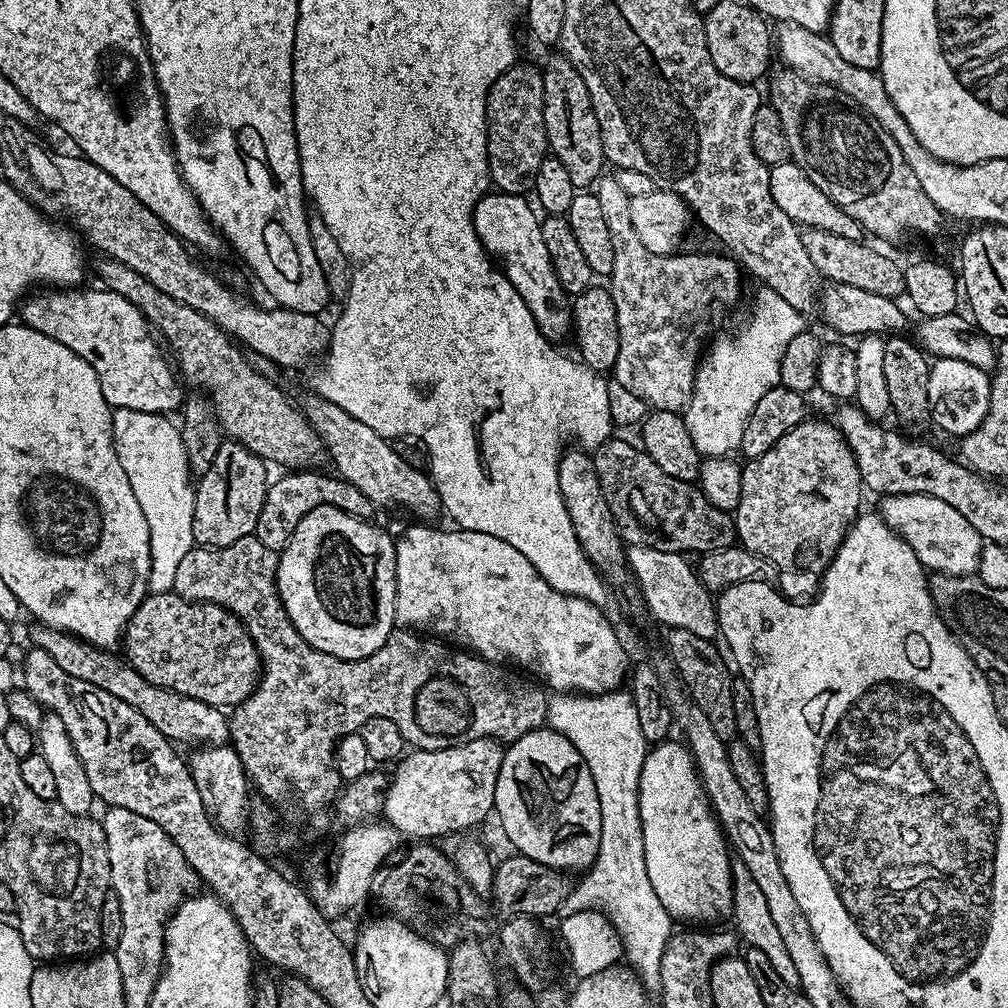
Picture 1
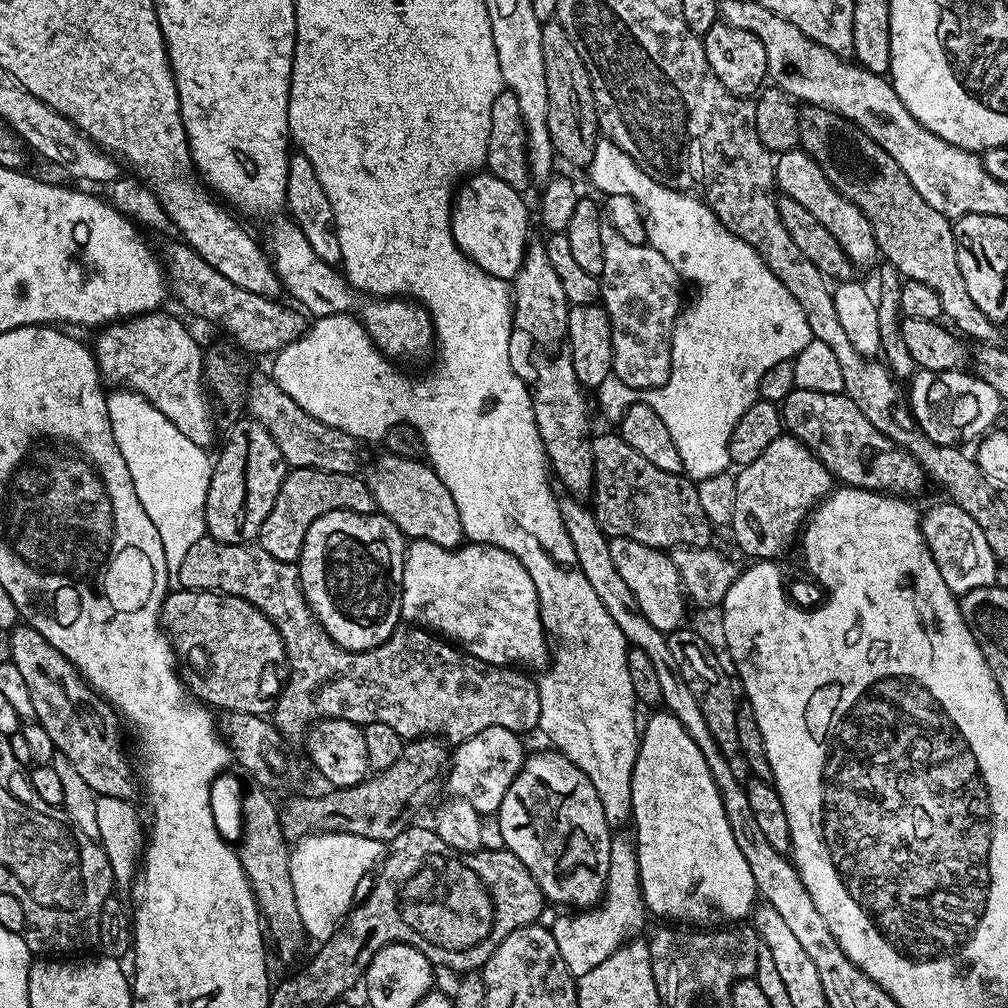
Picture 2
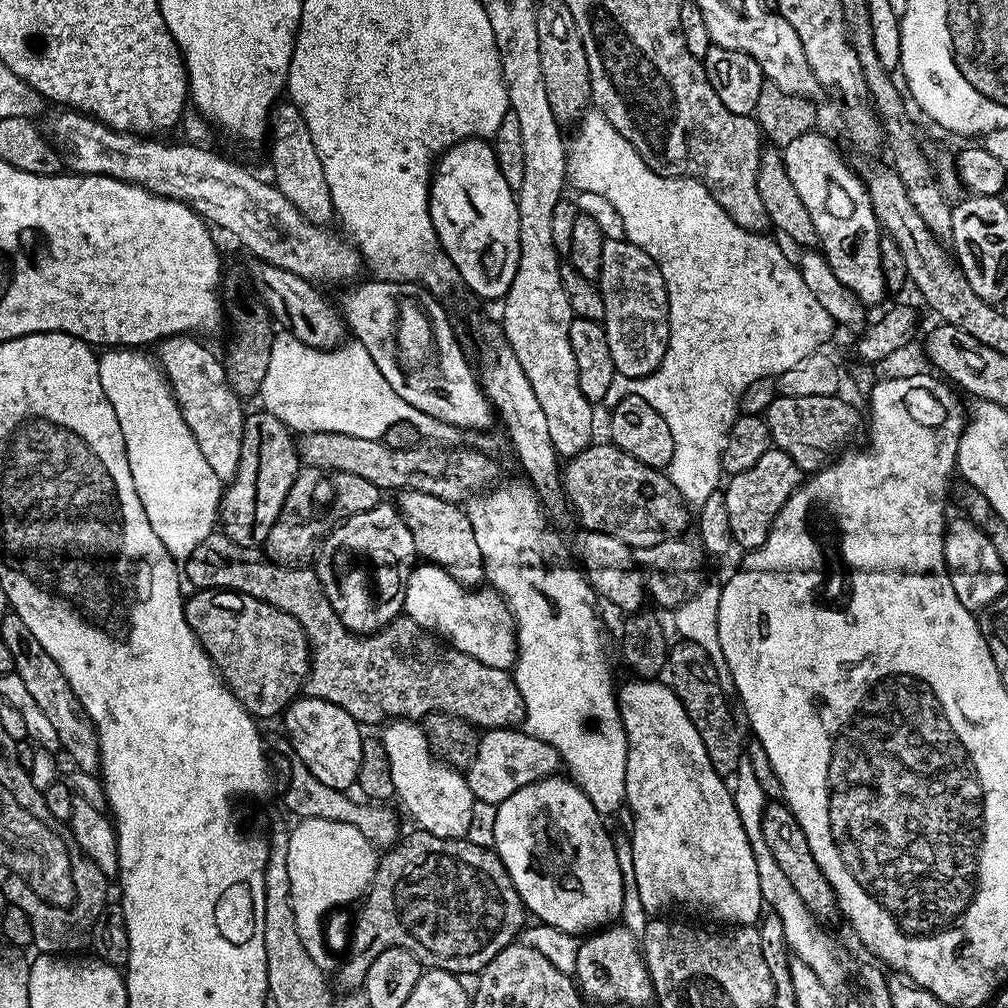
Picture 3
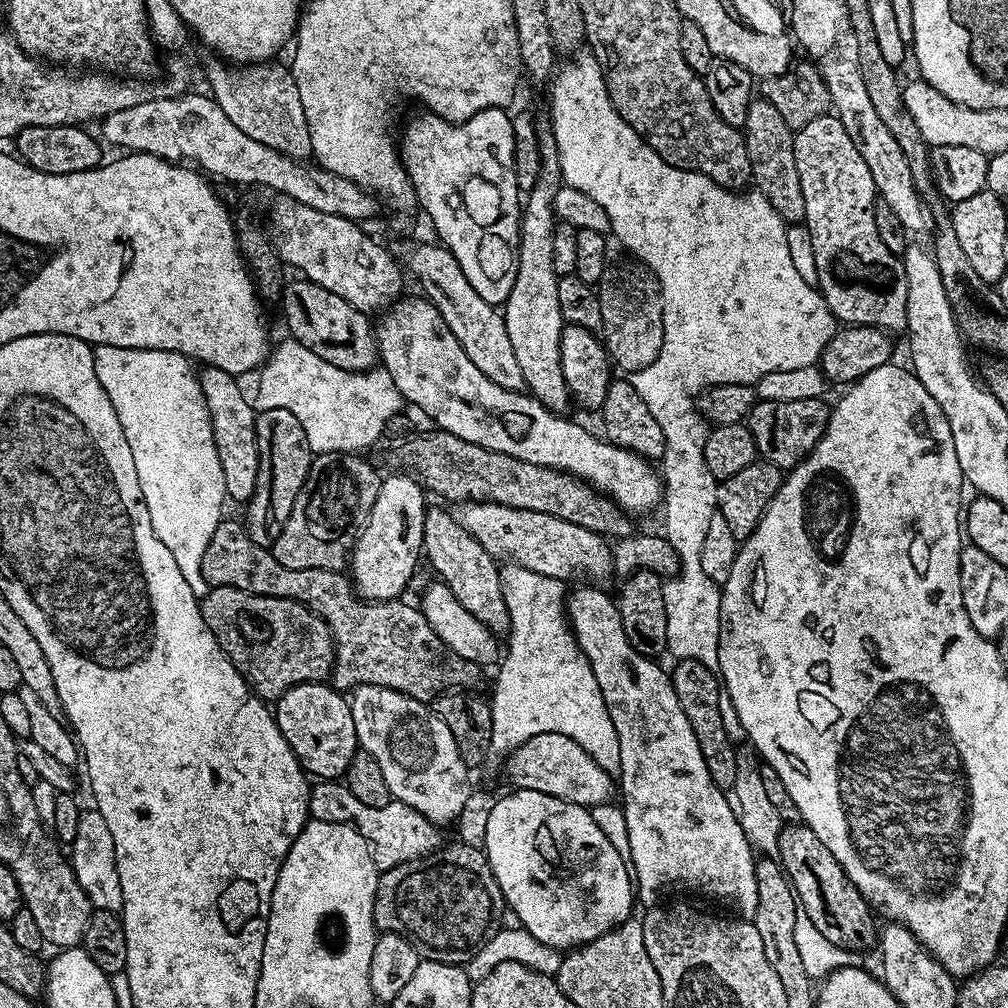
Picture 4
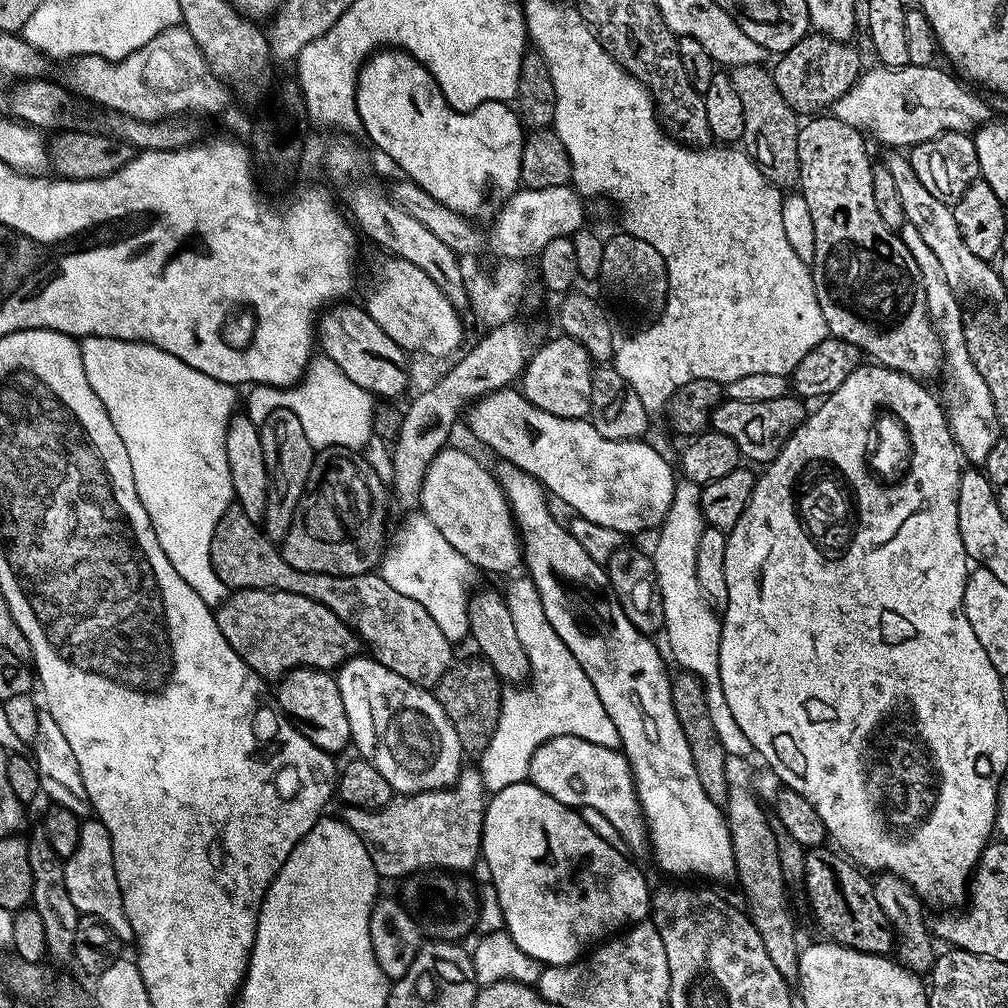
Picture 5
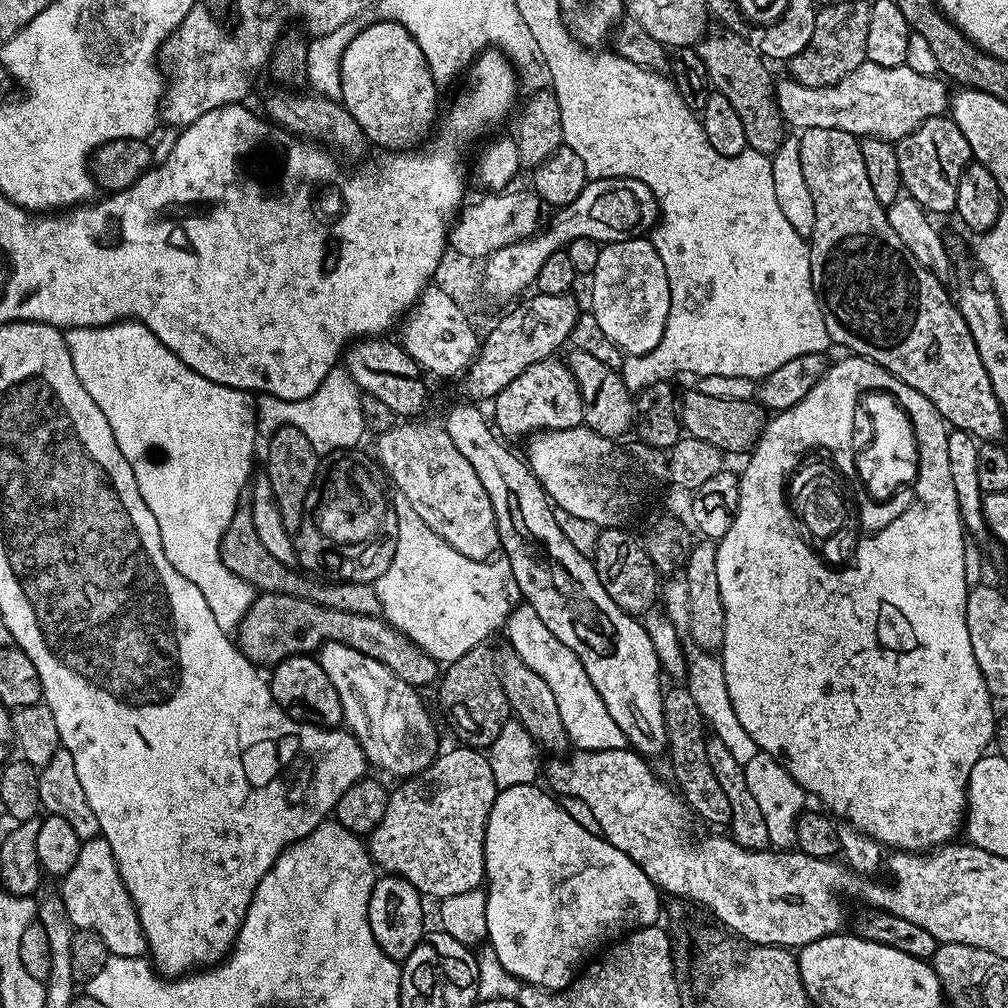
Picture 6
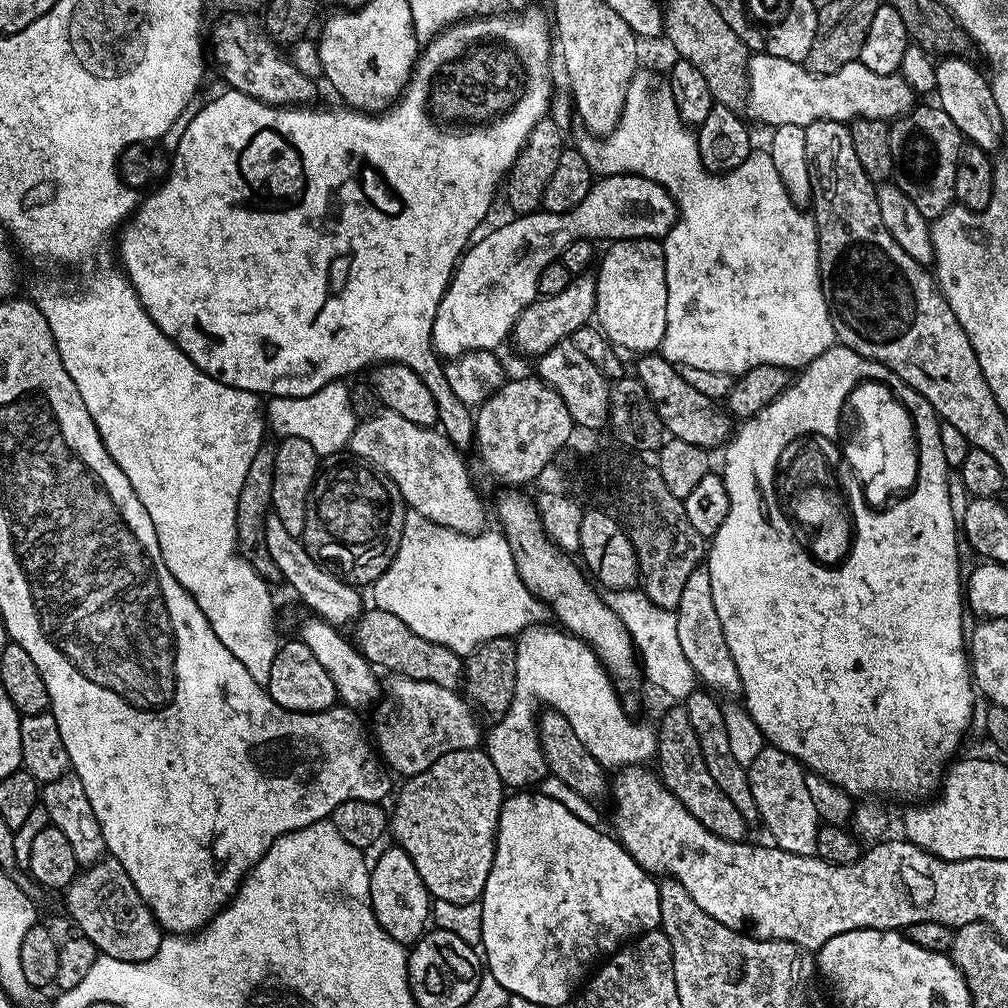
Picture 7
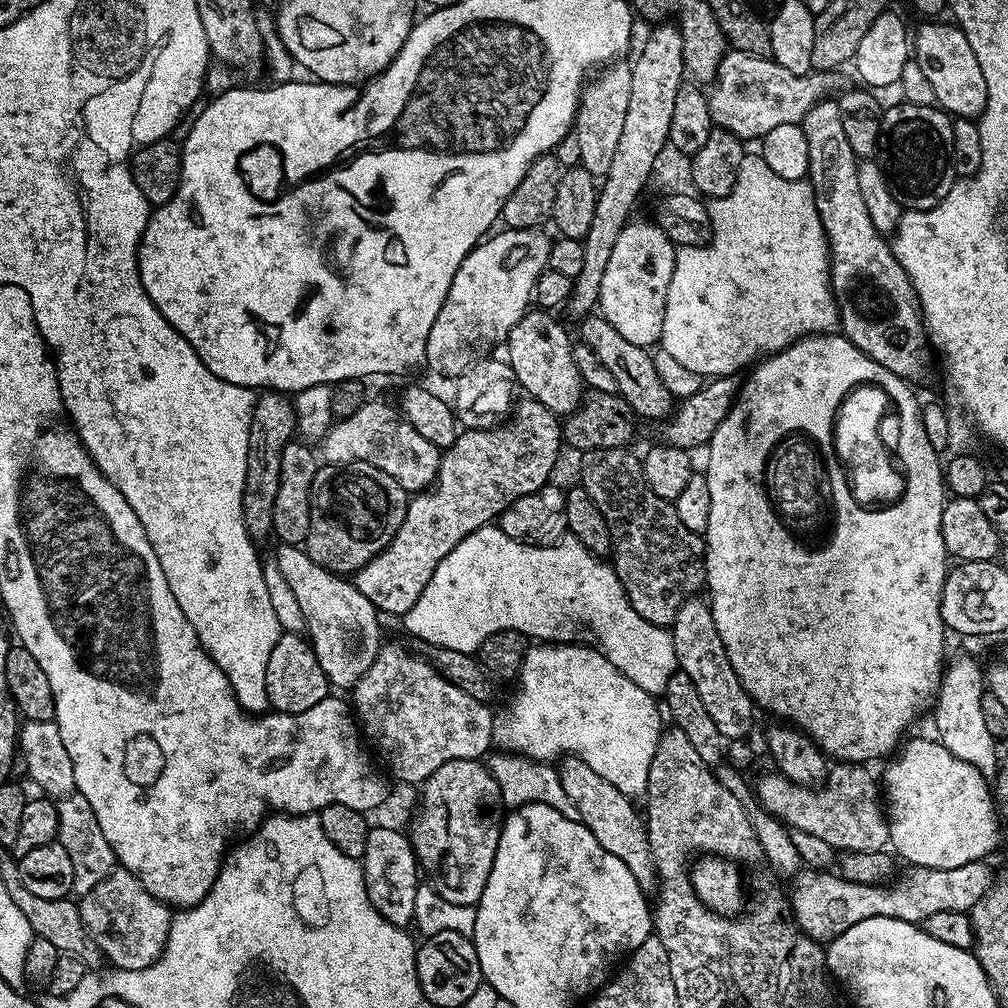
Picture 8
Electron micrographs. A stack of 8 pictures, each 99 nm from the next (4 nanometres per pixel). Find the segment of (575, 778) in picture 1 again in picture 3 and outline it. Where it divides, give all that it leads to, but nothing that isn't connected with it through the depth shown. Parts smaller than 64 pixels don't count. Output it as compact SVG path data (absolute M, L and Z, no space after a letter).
M563 775L547 776L545 780L534 782L530 786L522 786L514 794L510 794L510 798L506 798L495 809L495 820L490 825L490 833L493 836L494 851L500 857L502 866L510 874L510 882L514 882L514 890L518 890L518 894L522 898L525 909L529 913L536 915L535 919L542 924L549 924L558 930L562 930L566 934L577 938L583 937L585 934L595 933L597 930L603 930L613 922L621 919L620 911L622 910L622 870L618 870L618 848L612 845L612 836L604 829L606 824L605 817L601 816L598 810L594 810L594 806L590 802L590 798L580 785L571 779L565 778Z

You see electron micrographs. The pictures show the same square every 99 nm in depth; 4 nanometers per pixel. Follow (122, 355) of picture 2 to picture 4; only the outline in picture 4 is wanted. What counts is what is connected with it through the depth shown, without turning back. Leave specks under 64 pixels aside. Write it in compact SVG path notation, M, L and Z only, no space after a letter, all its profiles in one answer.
M207 366L199 369L202 394L206 398L208 413L212 419L214 446L218 450L218 462L222 462L224 495L229 501L237 500L240 506L247 505L258 482L258 438L256 437L257 409L253 401L244 397L241 381L226 370Z

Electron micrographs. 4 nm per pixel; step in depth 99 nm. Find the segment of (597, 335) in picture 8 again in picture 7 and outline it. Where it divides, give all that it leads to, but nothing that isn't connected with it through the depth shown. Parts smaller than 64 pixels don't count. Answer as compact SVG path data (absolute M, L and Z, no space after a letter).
M644 354L637 360L640 361L636 364L634 375L646 390L669 437L690 442L705 450L720 450L727 445L734 431L734 424L727 411L717 401L706 398L706 394L694 390L694 386L690 386L690 382L682 378L680 368L670 363L662 354Z

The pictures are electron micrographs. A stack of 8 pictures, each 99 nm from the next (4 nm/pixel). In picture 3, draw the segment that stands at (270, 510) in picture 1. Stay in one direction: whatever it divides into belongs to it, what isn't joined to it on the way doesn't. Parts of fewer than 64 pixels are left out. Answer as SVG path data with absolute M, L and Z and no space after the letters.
M301 467L299 474L294 478L294 486L290 486L290 494L286 494L286 502L282 502L282 510L274 526L270 526L270 534L266 534L262 551L269 560L281 564L283 568L303 565L313 559L318 545L333 528L337 528L342 521L349 520L354 514L370 510L374 505L381 503L381 500L382 489L374 486L374 482L366 482L366 478L357 478L355 474L346 474L338 470Z

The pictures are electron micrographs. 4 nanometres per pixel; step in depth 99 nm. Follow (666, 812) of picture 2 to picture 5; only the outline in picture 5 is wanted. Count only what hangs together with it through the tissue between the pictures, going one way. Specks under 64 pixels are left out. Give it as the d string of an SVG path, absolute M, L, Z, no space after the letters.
M500 460L497 463L497 468L494 468L494 475L500 484L500 489L504 491L504 496L508 499L508 505L512 507L512 514L516 521L517 529L520 533L520 547L522 549L522 564L526 569L528 567L528 572L526 572L527 579L532 580L534 582L534 586L538 590L538 598L542 598L542 610L546 610L546 622L550 622L550 626L554 630L554 634L558 634L558 638L562 638L562 642L566 642L566 650L570 650L570 654L574 654L574 658L578 658L578 666L582 666L582 670L586 670L586 678L590 678L590 682L594 686L594 690L598 690L598 698L602 698L602 706L606 706L606 714L610 714L610 722L614 722L614 730L618 730L618 738L620 739L619 751L624 753L624 756L628 760L628 765L630 766L630 770L632 771L632 777L634 778L634 782L636 783L636 793L638 794L638 802L640 803L640 809L642 810L642 814L644 815L644 827L646 829L646 840L650 845L650 852L652 848L652 856L656 859L656 864L661 868L664 872L669 872L670 875L676 876L672 878L688 878L684 876L701 876L701 881L704 882L712 882L708 880L732 880L736 875L736 862L734 860L734 846L732 845L732 835L730 834L730 830L728 829L728 817L726 815L725 809L721 807L719 804L715 804L714 802L710 802L710 798L706 798L706 790L702 790L702 782L698 782L698 772L694 770L694 760L690 758L690 744L686 742L686 734L682 734L682 726L678 722L678 714L674 714L674 702L672 701L672 681L670 679L670 671L668 672L668 668L664 665L664 660L660 657L660 652L656 649L656 640L651 636L644 636L637 630L634 626L634 622L630 622L630 618L626 618L626 614L622 610L622 606L618 602L618 598L612 592L612 583L608 581L608 574L605 568L605 565L599 564L598 562L594 562L594 558L590 558L590 554L586 554L586 550L582 550L582 546L578 546L578 542L575 538L573 538L570 533L568 533L567 527L563 523L559 524L558 521L552 517L552 512L548 509L547 500L550 500L549 493L546 491L543 484L538 483L534 477L530 474L526 474L526 470L522 470L518 466L514 466L510 463L509 460Z

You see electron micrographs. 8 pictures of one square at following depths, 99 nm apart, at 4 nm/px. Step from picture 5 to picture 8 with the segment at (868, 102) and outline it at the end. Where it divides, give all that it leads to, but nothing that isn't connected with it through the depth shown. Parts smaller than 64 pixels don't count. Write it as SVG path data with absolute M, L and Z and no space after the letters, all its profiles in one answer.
M727 51L708 92L713 125L730 130L745 142L759 141L776 126L800 124L816 103L831 97L836 88L832 76L835 75L828 70L813 70L807 76L790 74L786 66L769 57Z

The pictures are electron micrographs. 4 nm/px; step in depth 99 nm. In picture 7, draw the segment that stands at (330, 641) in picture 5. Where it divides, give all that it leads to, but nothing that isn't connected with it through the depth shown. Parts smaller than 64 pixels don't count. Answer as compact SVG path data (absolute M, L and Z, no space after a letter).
M375 606L368 609L355 621L356 637L354 643L369 664L385 673L414 678L422 682L434 682L434 686L446 686L459 689L464 679L464 660L448 646L438 646L438 642L430 642L430 638L422 638L422 634L414 634L402 618L394 614L386 614L386 610Z

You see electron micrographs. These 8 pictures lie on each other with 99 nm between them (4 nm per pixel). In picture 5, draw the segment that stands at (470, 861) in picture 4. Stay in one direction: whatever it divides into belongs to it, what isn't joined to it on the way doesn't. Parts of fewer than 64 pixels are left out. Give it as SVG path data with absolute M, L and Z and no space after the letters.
M429 870L423 874L410 875L401 883L399 899L405 908L413 913L416 923L420 925L421 933L432 940L446 940L449 942L463 941L463 936L478 924L478 888L467 880L467 875L457 874L455 871Z

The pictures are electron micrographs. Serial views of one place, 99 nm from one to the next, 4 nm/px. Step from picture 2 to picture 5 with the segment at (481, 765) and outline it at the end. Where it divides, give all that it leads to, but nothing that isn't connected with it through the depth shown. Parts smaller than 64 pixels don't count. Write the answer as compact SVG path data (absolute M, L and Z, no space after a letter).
M555 736L538 750L534 750L534 758L530 758L528 780L538 790L550 794L558 802L568 808L598 810L618 830L625 845L634 851L645 851L646 829L644 815L638 802L636 783L624 753L606 746L598 746L594 742L586 742L586 738L573 736Z

